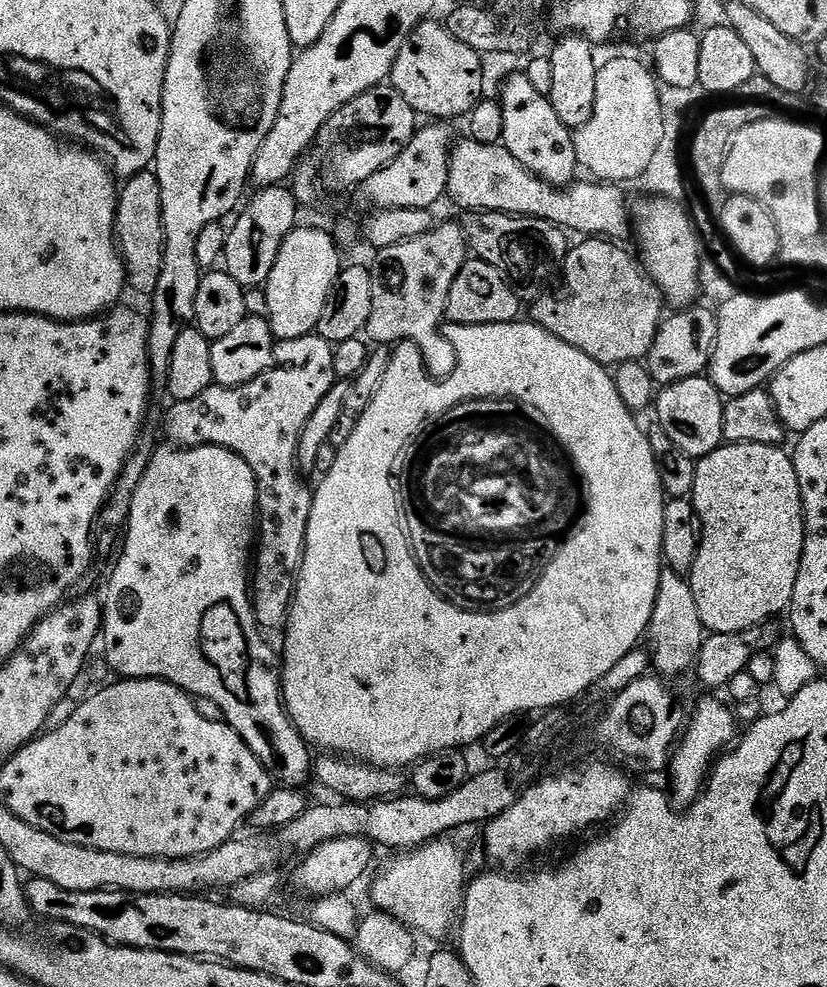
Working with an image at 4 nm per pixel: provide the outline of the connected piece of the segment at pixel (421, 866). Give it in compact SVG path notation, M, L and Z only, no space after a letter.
M441 838L419 848L397 853L378 872L372 884L373 907L386 912L407 925L434 939L442 939L455 923L453 915L463 911L466 879L464 858L457 846Z

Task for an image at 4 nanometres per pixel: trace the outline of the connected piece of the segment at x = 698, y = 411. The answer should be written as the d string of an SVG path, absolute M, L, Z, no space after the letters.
M707 375L686 378L682 382L663 385L654 400L655 423L687 456L699 458L710 454L725 443L722 414L725 397L712 385Z

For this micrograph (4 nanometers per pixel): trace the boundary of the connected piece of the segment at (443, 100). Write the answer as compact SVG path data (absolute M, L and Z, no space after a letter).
M429 18L406 38L406 46L402 46L392 67L390 84L410 102L417 117L452 122L455 116L464 118L472 113L485 95L484 64L480 60L483 60L481 53L458 42L458 38L450 34L447 23L440 21L439 24L436 18Z

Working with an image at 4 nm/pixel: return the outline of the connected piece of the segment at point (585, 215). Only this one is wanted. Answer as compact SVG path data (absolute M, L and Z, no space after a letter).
M471 138L453 143L452 157L448 163L448 190L447 199L453 200L460 210L469 212L508 212L511 216L536 216L540 220L548 220L558 228L572 232L584 232L588 238L620 238L628 232L628 220L630 224L630 204L624 201L623 187L612 182L588 182L592 184L580 184L573 182L565 187L556 188L553 184L547 184L545 180L539 180L522 162L510 154L510 150L504 148L503 143L483 144Z

